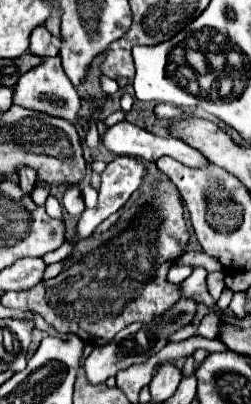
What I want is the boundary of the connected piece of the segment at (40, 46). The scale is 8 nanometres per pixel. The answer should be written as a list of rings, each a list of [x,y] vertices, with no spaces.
[[[43,26],[35,28],[31,32],[31,46],[29,52],[39,56],[39,58],[49,58],[49,56],[57,56],[59,54],[59,44],[51,38],[51,34],[47,34],[47,30],[43,30]]]

